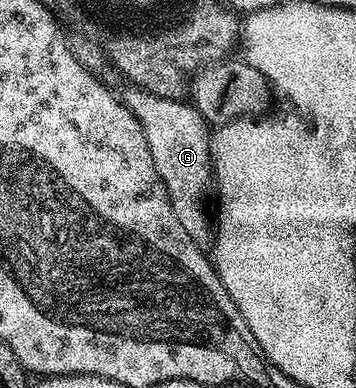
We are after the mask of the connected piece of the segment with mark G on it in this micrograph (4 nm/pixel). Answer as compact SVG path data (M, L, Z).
M132 86L128 93L123 93L122 99L129 110L138 118L142 126L142 134L146 134L146 146L150 146L150 158L154 158L154 166L166 186L166 194L170 198L171 208L175 216L182 223L182 228L191 238L192 244L202 251L211 251L215 244L215 225L210 218L210 200L208 191L214 188L214 169L212 167L212 136L210 125L204 116L196 109L195 104L183 99L155 97L154 94L144 92L143 89Z

